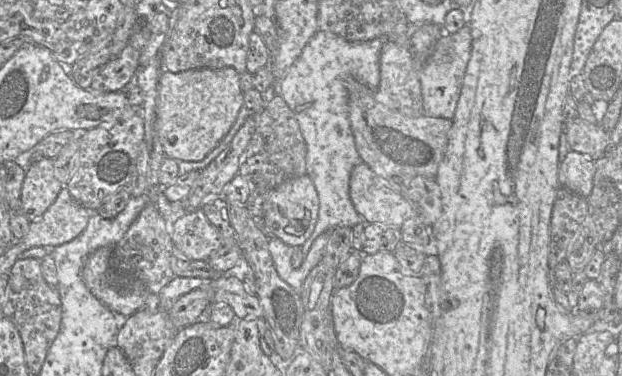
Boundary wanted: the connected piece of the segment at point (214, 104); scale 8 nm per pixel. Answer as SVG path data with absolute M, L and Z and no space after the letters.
M233 67L197 68L178 73L163 70L158 79L155 131L166 157L177 161L200 161L229 132L244 105L240 74Z

